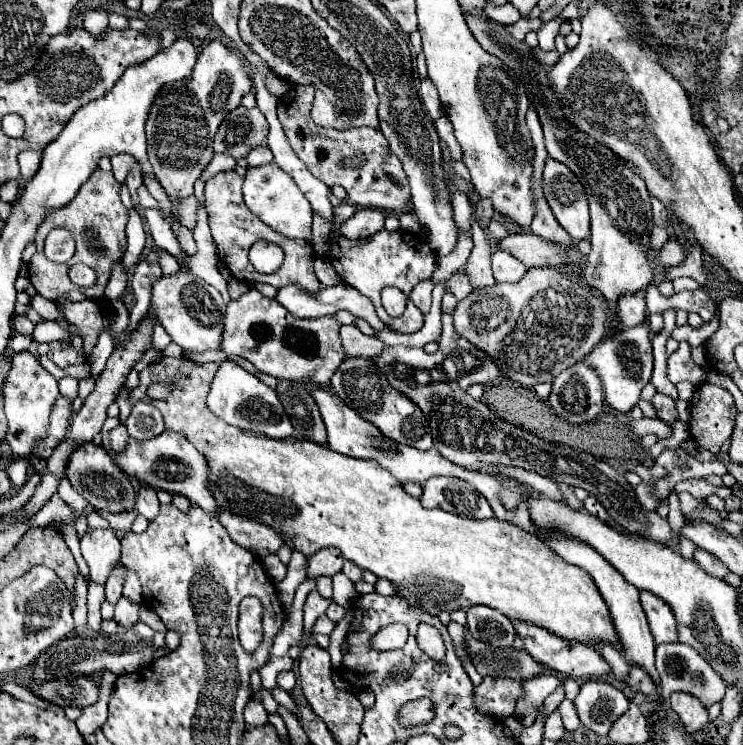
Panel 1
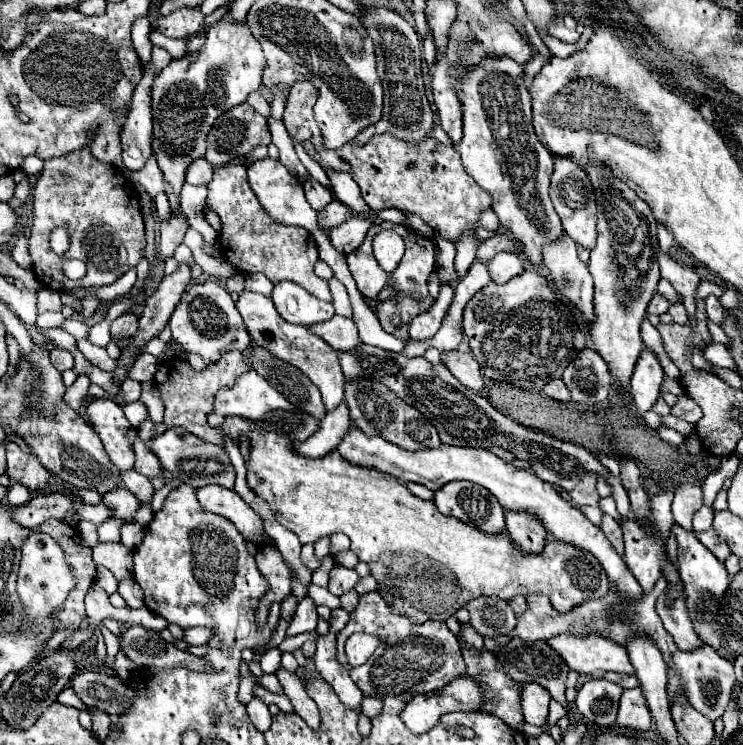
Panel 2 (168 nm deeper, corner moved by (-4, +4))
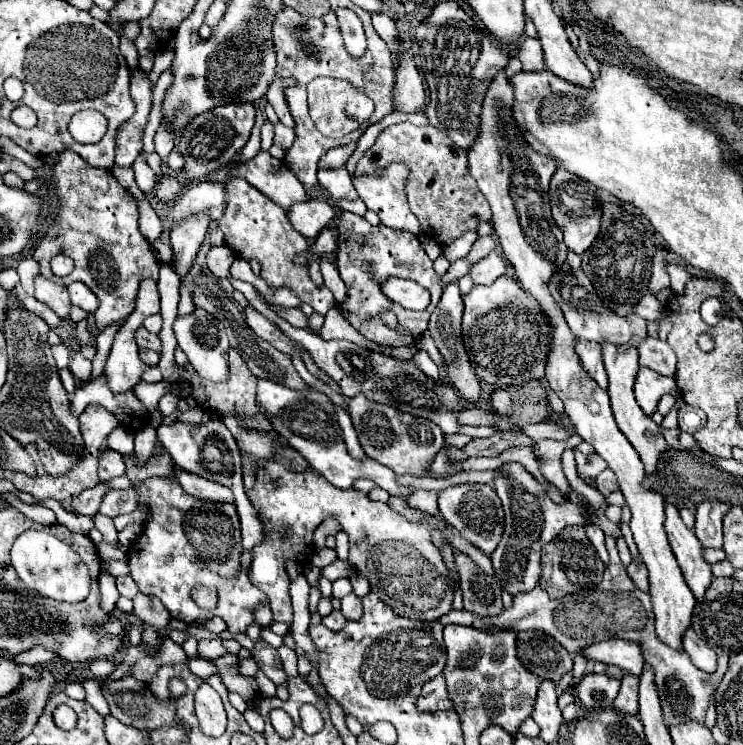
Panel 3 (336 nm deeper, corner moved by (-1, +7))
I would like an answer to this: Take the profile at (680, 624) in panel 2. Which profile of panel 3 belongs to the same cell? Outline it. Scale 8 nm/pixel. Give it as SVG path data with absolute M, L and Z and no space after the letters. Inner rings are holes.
M688 628L682 636L682 648L690 656L692 664L700 670L714 672L716 670L716 652L708 648L708 644L694 632L694 628Z

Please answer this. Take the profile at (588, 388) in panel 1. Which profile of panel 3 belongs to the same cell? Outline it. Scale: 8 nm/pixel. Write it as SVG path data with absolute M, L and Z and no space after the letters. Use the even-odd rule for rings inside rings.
M578 340L576 342L576 354L580 358L582 368L586 370L586 374L590 374L592 380L598 382L600 388L608 388L608 376L602 364L602 352L600 352L600 344L598 342L588 342L588 340Z

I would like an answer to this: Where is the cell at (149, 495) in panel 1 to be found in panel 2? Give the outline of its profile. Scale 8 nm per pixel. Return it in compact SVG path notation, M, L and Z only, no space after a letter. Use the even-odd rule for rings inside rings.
M131 469L131 471L121 471L121 481L123 481L123 485L125 485L139 501L143 501L143 503L151 501L155 489L153 489L153 485L149 483L149 479L147 479L145 475L137 473L135 469Z

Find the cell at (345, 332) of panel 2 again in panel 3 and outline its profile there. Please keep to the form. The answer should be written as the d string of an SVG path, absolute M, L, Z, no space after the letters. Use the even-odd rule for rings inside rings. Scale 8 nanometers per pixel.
M296 308L296 310L276 310L280 316L284 316L292 326L296 326L296 328L308 328L308 316L300 310L300 308Z

